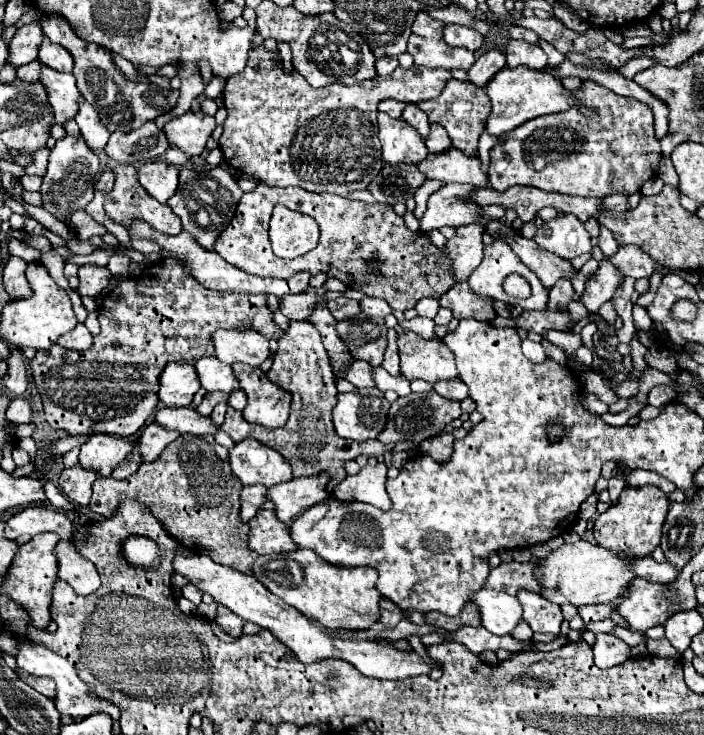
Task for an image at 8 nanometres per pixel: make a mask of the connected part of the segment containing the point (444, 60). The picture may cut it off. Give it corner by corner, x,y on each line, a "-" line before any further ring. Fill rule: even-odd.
426,12
416,16
412,34
408,38
408,54
414,56
416,66
426,68
464,68
470,70
476,62
474,52
464,48
452,48
442,38
444,22
434,20

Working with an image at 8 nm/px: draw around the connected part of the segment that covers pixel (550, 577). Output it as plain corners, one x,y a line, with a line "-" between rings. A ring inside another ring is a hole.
578,540
574,544
562,544
558,550
552,550
546,558
538,560
538,568
534,570
536,580
542,586
542,596
558,606
570,602
578,606
578,614
588,622
598,622
608,618
614,608
608,602
618,602
628,594
628,584
634,580
630,570
630,558
622,554
614,554
598,544
590,544
586,540
-
594,604
594,606
580,606

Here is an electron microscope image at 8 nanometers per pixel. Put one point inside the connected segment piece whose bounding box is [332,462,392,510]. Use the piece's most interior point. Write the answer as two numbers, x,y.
367,486

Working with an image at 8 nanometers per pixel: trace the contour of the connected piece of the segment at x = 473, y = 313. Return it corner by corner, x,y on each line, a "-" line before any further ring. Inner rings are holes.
468,282
454,284
442,298
440,306
450,308
454,312
456,320
474,318
474,320
494,320
496,312
492,306
492,298
482,298
474,294
468,286

